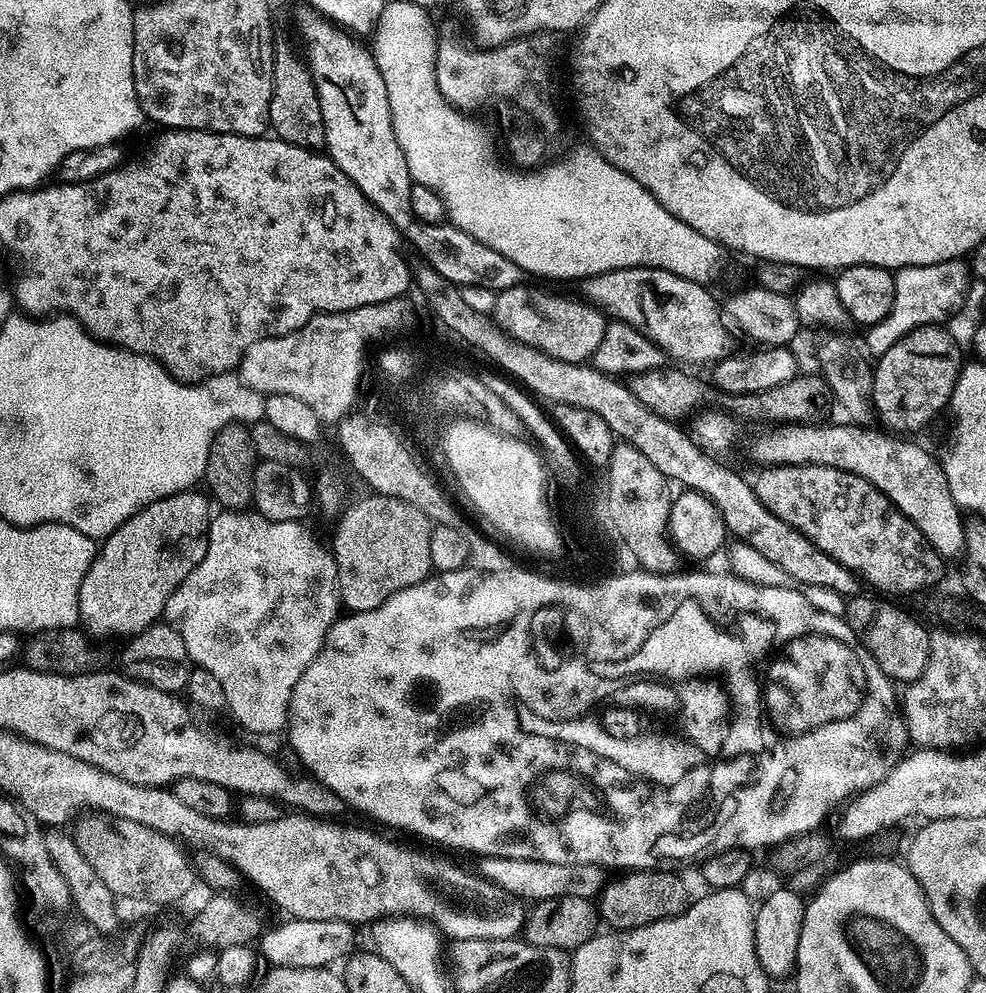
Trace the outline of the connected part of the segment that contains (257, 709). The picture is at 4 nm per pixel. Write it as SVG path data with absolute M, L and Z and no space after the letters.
M224 510L219 513L221 516L213 515L208 526L208 545L206 554L198 566L170 594L170 598L164 607L163 619L182 638L182 642L188 651L188 659L193 665L199 668L210 670L214 678L218 678L218 683L222 686L222 694L226 694L227 711L232 711L232 716L248 732L257 732L260 736L268 736L271 732L285 731L288 723L288 705L292 703L292 691L302 678L306 666L314 662L314 658L324 648L324 640L328 637L328 632L338 619L341 611L340 593L336 591L336 563L331 551L324 548L312 537L312 532L298 520L290 522L274 522L267 520L255 510Z

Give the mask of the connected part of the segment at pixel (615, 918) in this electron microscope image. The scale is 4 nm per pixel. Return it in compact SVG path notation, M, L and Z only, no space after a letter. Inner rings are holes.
M630 870L618 880L605 883L598 897L598 916L609 929L641 928L659 920L680 915L690 903L688 888L672 872L660 870Z

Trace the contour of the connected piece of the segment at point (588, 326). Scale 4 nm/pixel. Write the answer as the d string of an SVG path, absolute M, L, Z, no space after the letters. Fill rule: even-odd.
M522 283L496 294L490 315L498 327L510 338L537 348L555 360L571 364L591 361L594 350L598 350L598 342L602 342L605 313L583 299L571 300L568 296L555 296L552 292L528 287L527 283Z

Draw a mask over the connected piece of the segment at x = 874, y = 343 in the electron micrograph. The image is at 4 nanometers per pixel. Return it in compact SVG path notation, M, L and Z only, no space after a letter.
M963 259L947 260L930 266L901 268L895 273L895 278L894 306L890 306L890 314L867 329L868 348L876 358L890 350L898 338L910 334L910 330L927 324L943 325L948 312L958 311L968 296L970 268Z

